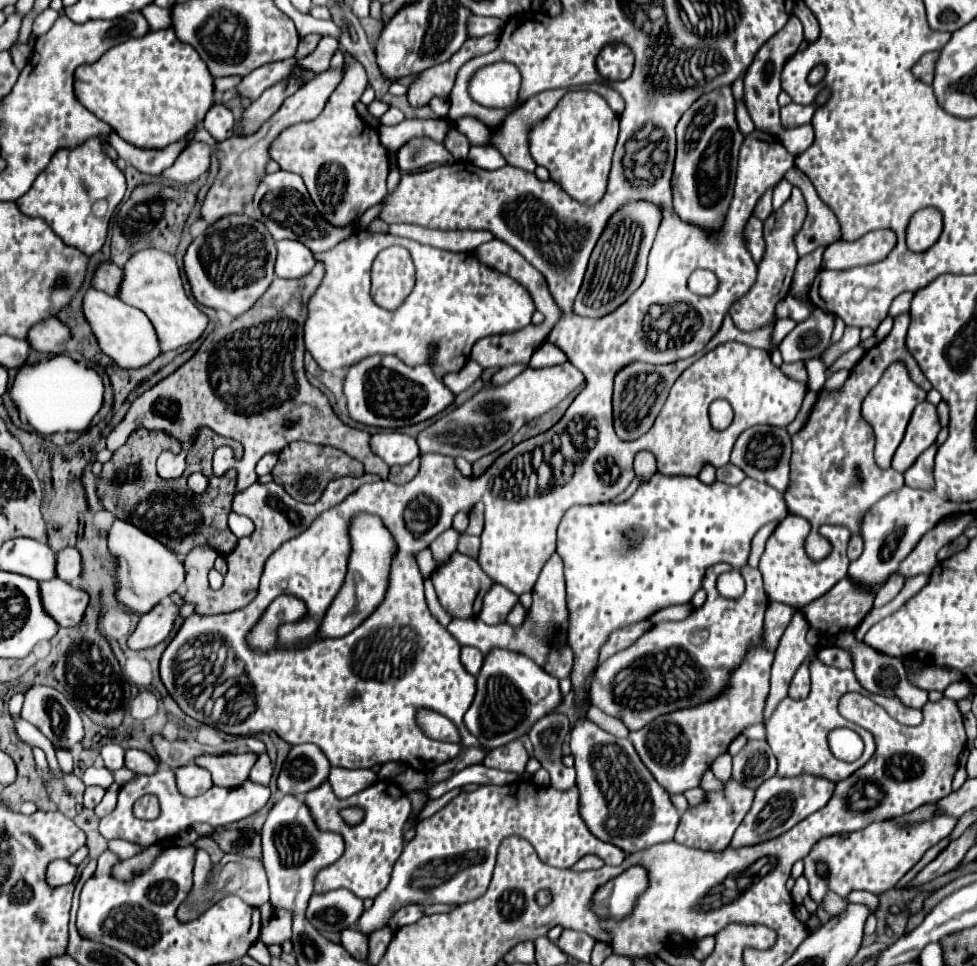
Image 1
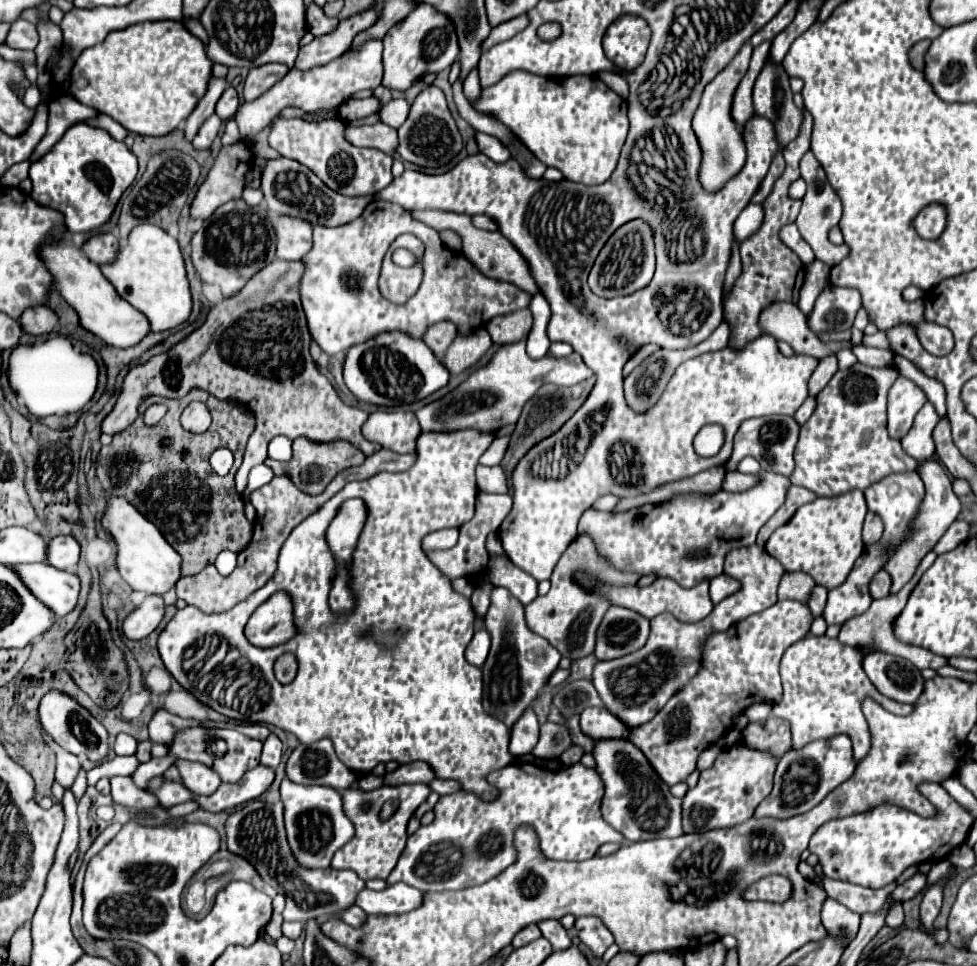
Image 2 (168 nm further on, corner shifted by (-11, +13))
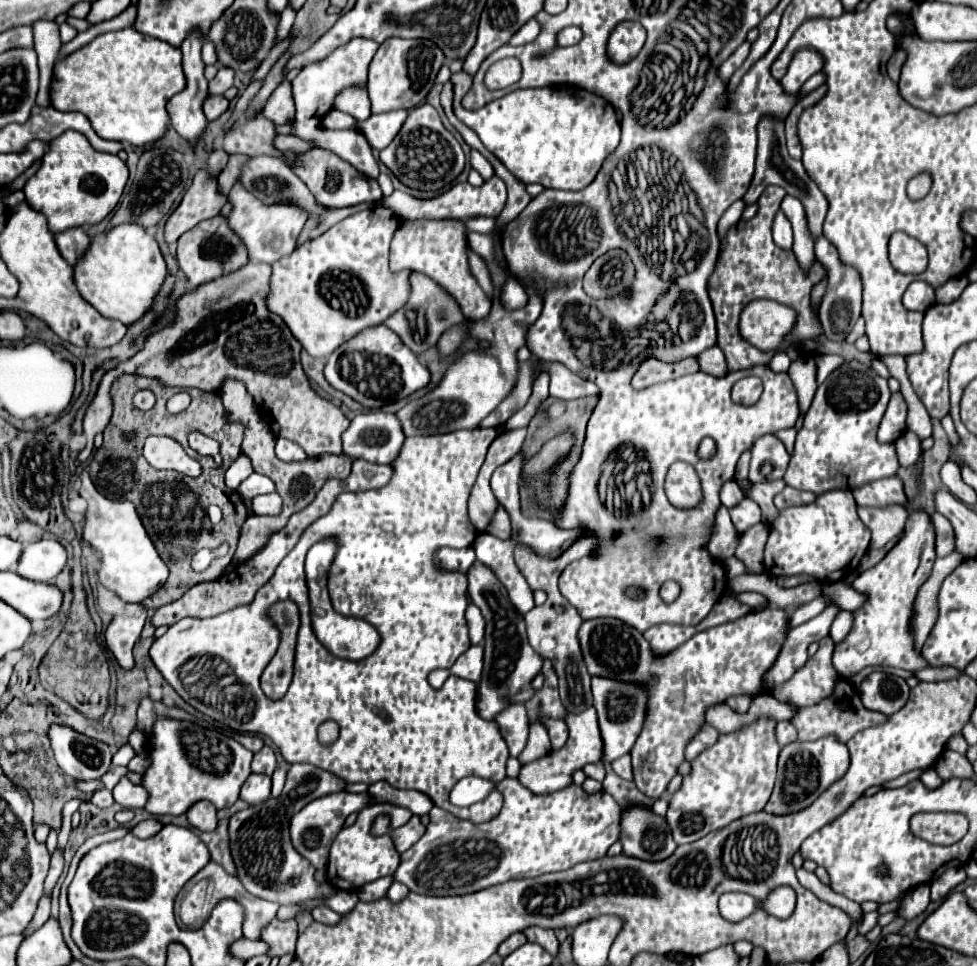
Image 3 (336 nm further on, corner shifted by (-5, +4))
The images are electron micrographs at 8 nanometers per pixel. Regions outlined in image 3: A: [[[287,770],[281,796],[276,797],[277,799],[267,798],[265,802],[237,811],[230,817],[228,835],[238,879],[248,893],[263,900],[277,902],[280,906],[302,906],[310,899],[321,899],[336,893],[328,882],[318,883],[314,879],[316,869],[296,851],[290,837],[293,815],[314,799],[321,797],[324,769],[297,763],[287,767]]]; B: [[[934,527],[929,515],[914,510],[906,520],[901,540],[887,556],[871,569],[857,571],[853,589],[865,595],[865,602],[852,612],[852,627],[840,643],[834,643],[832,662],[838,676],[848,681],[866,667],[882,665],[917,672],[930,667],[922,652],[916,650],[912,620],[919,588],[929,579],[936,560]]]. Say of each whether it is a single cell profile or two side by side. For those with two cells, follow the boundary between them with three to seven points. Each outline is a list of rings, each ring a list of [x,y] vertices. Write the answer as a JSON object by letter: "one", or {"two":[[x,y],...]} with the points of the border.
{"A":"one","B":"one"}

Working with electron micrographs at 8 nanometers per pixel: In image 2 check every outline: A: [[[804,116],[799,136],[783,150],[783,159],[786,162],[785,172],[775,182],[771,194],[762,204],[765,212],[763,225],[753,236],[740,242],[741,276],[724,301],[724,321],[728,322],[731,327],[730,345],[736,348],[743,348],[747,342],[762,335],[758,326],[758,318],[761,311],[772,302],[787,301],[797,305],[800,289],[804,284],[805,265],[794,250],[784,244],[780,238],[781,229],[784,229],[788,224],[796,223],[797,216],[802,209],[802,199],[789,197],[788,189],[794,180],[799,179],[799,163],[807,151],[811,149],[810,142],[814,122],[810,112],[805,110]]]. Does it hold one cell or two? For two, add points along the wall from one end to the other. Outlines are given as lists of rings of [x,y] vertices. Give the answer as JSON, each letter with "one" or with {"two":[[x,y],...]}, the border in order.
{"A":"one"}

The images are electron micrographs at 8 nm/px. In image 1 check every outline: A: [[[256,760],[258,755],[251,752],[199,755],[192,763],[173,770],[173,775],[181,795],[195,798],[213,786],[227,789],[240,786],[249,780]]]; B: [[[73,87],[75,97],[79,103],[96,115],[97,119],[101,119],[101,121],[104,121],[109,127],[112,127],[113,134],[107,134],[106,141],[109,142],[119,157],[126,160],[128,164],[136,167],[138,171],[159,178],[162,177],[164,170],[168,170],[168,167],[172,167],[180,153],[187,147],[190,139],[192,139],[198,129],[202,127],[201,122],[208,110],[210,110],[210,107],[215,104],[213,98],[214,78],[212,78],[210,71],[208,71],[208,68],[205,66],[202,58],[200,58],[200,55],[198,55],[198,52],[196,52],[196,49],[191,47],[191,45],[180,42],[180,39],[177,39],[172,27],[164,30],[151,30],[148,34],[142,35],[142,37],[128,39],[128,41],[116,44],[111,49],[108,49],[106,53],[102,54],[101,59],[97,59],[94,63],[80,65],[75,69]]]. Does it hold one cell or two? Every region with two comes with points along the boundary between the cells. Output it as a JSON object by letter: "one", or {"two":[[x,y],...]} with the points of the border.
{"A":{"two":[[192,763],[202,766],[208,772],[213,785]]},"B":{"two":[[200,124],[194,126],[181,138],[160,148],[137,147],[124,141],[113,132]]}}

